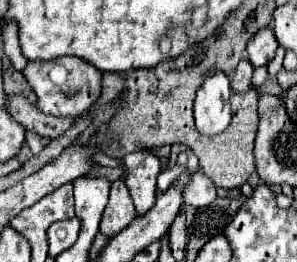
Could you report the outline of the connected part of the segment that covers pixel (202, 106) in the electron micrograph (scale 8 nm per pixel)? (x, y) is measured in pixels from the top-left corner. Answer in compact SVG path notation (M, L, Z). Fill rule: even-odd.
M221 71L207 77L195 99L195 125L205 137L213 137L227 129L231 121L231 85Z

